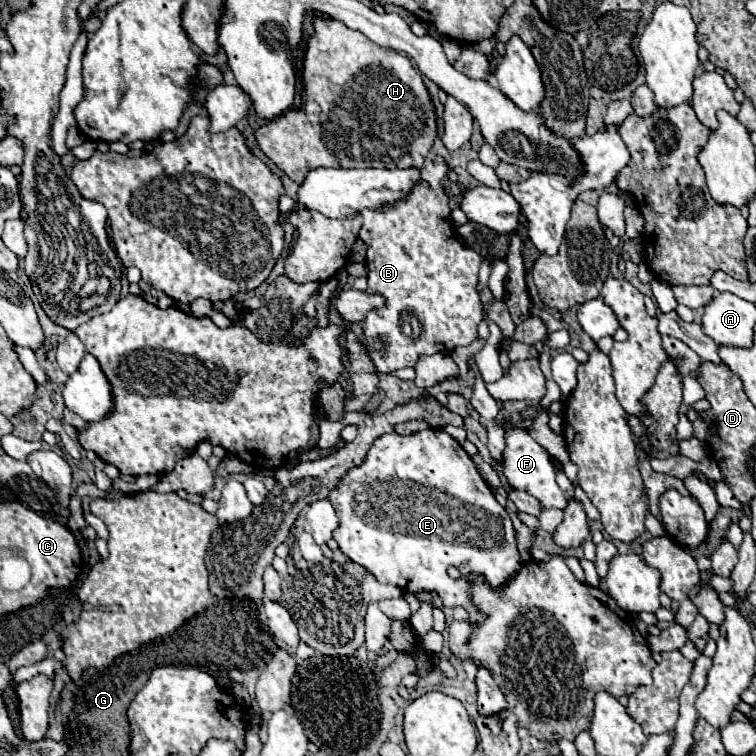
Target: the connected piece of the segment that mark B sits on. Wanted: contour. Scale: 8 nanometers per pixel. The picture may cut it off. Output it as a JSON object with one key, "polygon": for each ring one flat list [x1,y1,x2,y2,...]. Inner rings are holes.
{"polygon":[[428,156,424,166,420,168,420,180,424,180,424,188,416,188,404,204,396,204,396,208,388,210,364,210,360,238,368,246,366,252,366,278,368,278,368,294,382,294,386,298,384,308,368,312,364,320,364,334,360,334,362,346,368,350,376,372,392,372,398,368,414,366,422,354,444,352,450,354,458,346,472,344,478,334,476,328,482,322,484,308,478,298,478,268,480,254,464,246,454,232,454,224,450,220,448,194,440,192,440,180,456,180,456,172,446,164,442,156]]}

